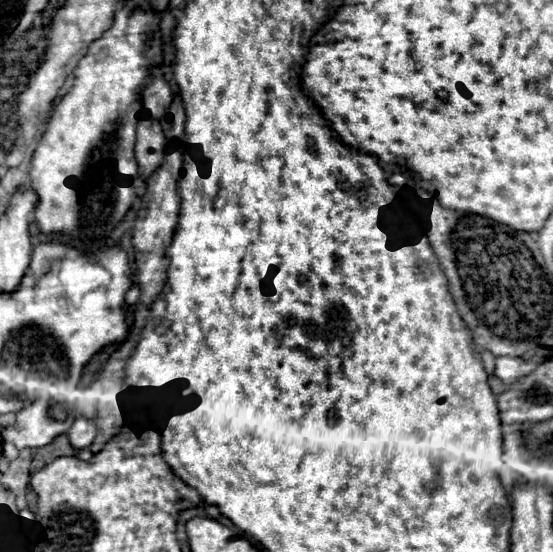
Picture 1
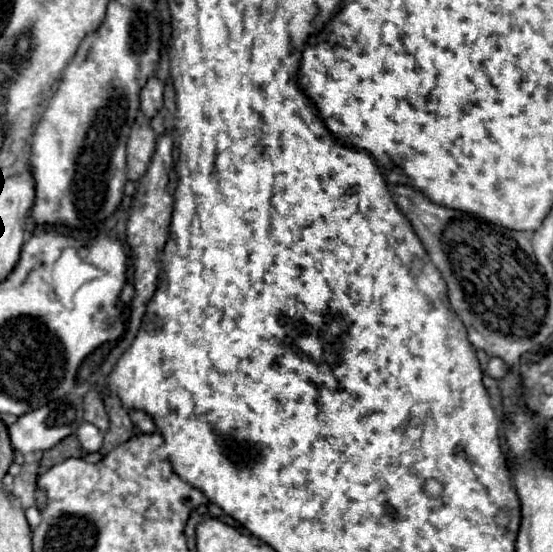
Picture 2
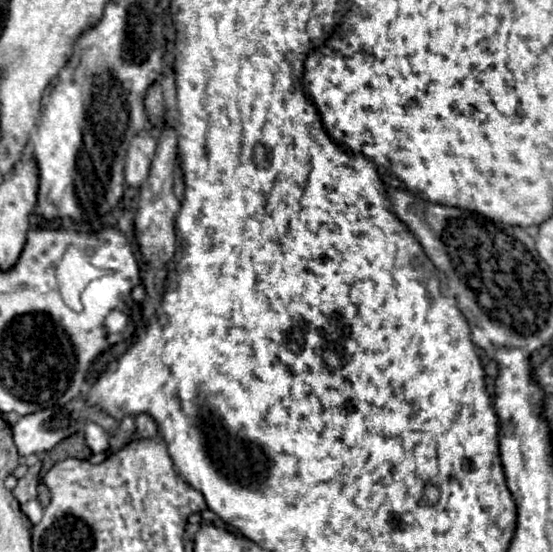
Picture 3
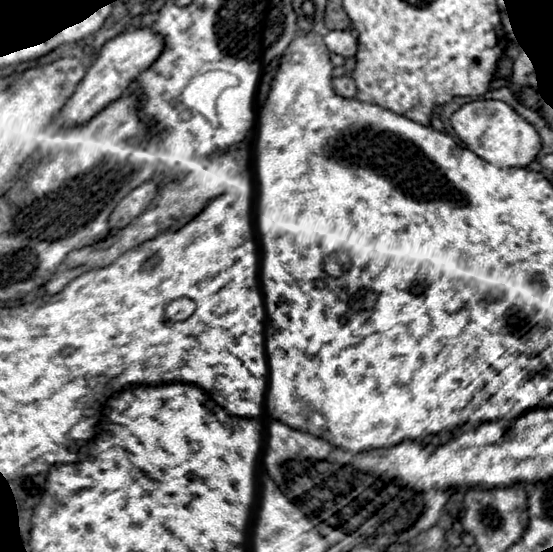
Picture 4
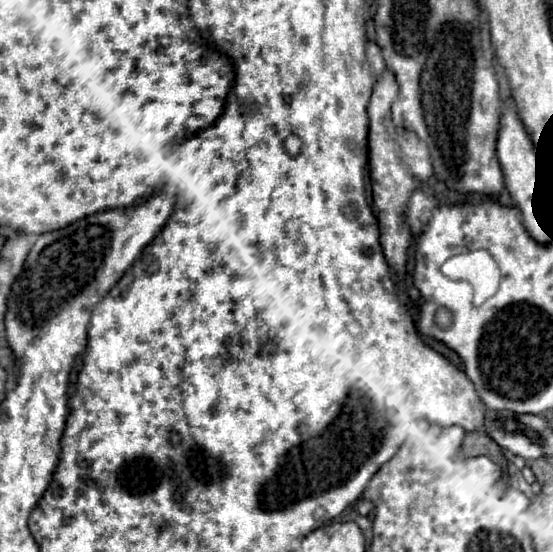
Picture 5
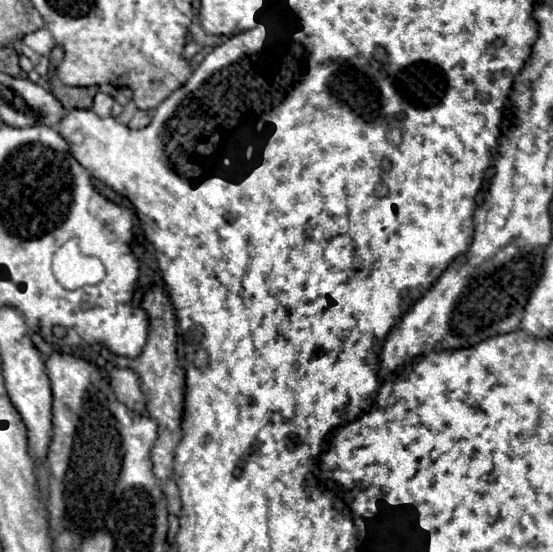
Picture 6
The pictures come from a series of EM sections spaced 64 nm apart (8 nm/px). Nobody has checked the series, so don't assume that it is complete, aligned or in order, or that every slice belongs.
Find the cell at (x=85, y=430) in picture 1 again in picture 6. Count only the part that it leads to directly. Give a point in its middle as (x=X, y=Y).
(x=102, y=104)

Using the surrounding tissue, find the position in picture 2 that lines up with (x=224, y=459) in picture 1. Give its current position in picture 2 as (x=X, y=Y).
(x=231, y=460)

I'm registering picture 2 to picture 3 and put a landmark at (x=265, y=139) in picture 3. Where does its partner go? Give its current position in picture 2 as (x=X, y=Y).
(x=262, y=133)

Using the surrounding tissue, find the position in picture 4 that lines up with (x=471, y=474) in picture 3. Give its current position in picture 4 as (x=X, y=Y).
(x=539, y=374)

